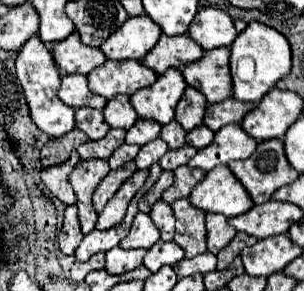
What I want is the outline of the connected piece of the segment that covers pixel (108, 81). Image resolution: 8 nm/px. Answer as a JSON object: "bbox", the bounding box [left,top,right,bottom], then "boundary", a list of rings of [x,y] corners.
{"bbox":[88,61,156,99],"boundary":[[[106,61],[88,75],[88,87],[92,93],[106,99],[114,95],[132,95],[138,89],[150,87],[156,81],[156,73],[144,67],[140,61]]]}

